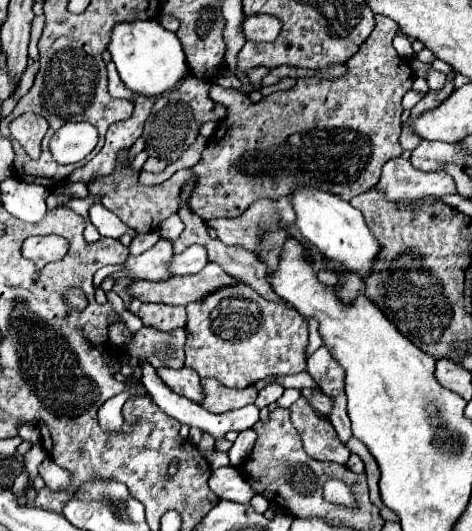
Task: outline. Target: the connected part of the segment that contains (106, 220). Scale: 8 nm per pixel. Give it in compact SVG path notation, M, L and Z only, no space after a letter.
M96 203L90 207L90 221L104 237L116 237L118 239L120 235L125 233L133 238L138 235L133 229L126 227L112 211L108 211L102 203Z

